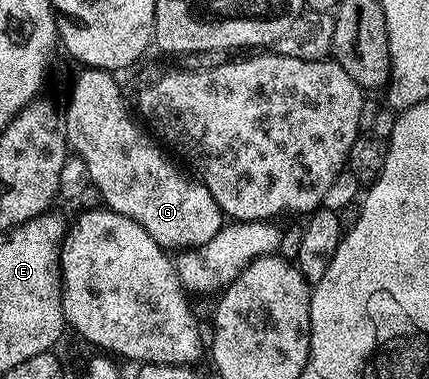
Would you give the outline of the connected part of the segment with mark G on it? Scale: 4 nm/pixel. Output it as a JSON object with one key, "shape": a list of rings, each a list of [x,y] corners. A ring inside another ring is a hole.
{"shape":[[[87,68],[82,72],[84,74],[76,80],[75,87],[71,90],[67,115],[65,112],[61,121],[63,132],[67,135],[67,145],[73,151],[74,157],[84,161],[90,185],[93,190],[95,186],[96,192],[103,197],[102,205],[141,224],[145,232],[149,232],[149,236],[153,236],[153,240],[157,240],[157,244],[168,252],[182,252],[190,250],[192,246],[209,244],[209,240],[213,240],[213,236],[217,236],[219,229],[225,225],[225,215],[217,200],[213,200],[209,188],[205,188],[194,177],[186,173],[183,175],[162,154],[164,151],[157,145],[156,139],[139,131],[140,123],[133,114],[131,119],[130,112],[123,107],[123,94],[108,71]]]}

